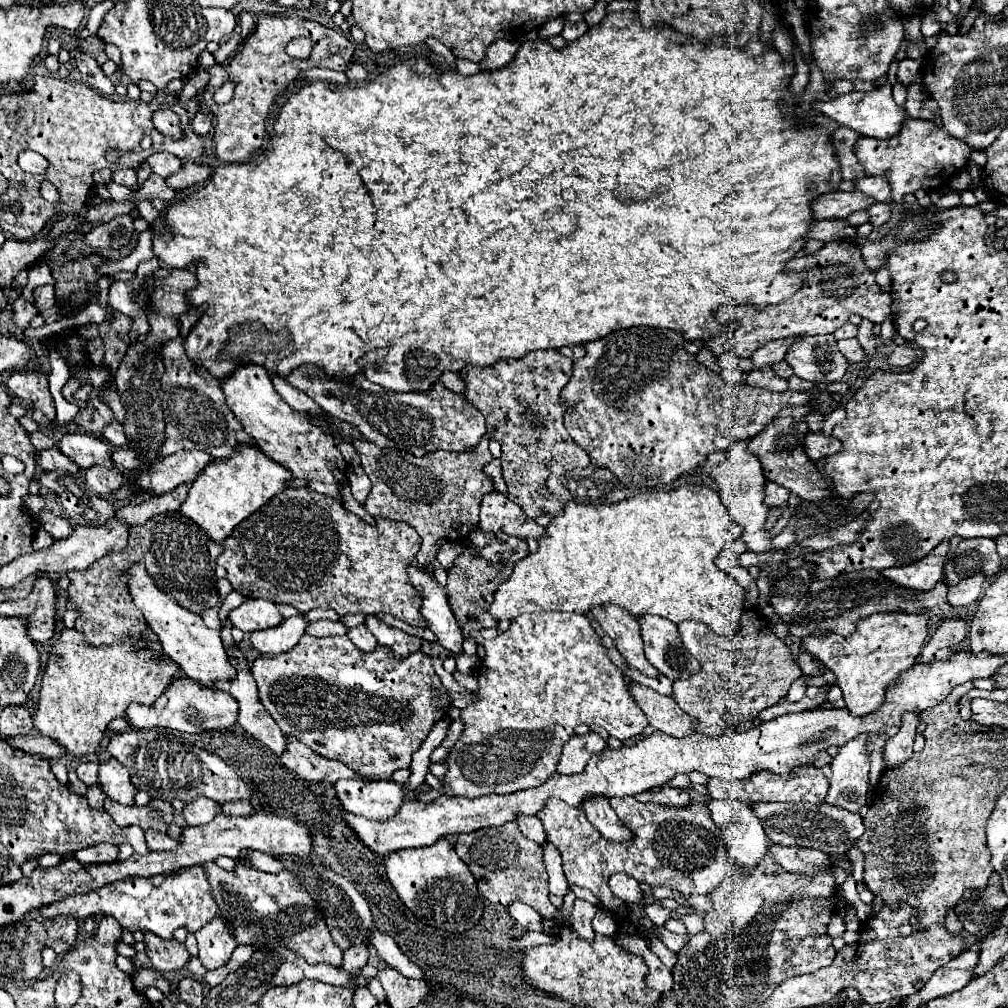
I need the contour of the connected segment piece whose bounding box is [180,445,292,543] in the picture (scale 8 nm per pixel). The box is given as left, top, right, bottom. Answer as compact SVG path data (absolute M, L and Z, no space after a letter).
M246 445L230 459L216 459L204 467L204 471L190 485L186 501L180 505L180 513L194 521L212 541L222 543L232 529L250 513L258 511L270 497L284 491L284 483L292 479L290 471L264 455L258 447Z

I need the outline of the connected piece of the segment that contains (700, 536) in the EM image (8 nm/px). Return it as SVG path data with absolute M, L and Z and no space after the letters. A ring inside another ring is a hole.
M684 485L680 489L672 489L672 491L662 491L662 489L654 489L654 491L646 491L634 497L628 497L620 503L612 503L612 505L598 505L598 507L588 507L588 505L578 505L574 501L564 505L564 513L554 517L550 521L550 525L546 527L546 535L542 535L542 539L538 539L538 551L532 555L526 555L522 561L518 561L512 569L512 575L506 583L502 583L502 587L498 587L498 591L494 593L494 601L490 605L490 615L494 615L494 619L502 621L512 621L522 613L532 613L532 611L570 611L570 613L590 613L594 607L604 607L604 605L618 605L622 609L626 609L628 613L632 613L634 617L644 617L644 615L658 615L664 617L672 623L682 623L682 621L700 621L704 623L710 631L714 631L716 635L722 637L730 637L736 635L740 631L740 617L744 611L744 589L736 583L734 577L730 577L728 573L720 571L714 565L714 559L728 547L728 543L736 537L742 535L742 527L738 523L734 523L730 519L730 511L726 509L726 505L722 503L722 497L708 489L708 487L700 487L700 485Z

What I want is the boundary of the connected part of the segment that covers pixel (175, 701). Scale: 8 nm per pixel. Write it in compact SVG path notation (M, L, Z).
M174 679L168 689L156 699L152 707L142 707L138 703L132 703L126 711L130 723L140 729L152 729L152 727L170 727L182 733L202 733L210 729L230 729L236 725L238 719L238 703L232 695L226 695L218 689L202 687L200 683L194 683L192 679Z

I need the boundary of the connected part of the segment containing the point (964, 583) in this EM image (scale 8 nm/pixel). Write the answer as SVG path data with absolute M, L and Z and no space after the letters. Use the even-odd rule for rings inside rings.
M982 575L966 577L958 585L948 587L948 603L952 607L968 607L970 603L974 603L980 597L982 587L984 587Z

